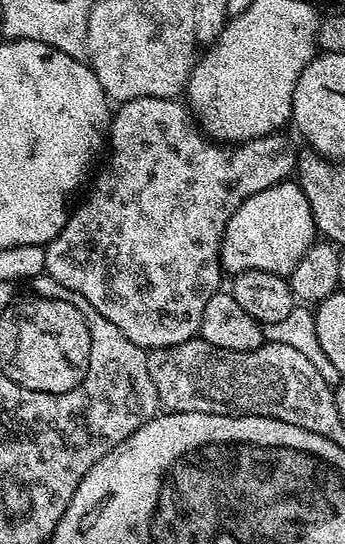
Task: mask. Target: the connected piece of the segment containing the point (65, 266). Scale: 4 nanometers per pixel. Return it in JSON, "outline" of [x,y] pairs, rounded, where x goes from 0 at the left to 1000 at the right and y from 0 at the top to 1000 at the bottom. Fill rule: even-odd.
{"outline":[[[409,178],[357,186],[328,202],[313,246],[319,298],[310,300],[307,313],[275,329],[261,364],[226,386],[217,382],[194,397],[191,414],[159,432],[157,441],[130,452],[130,507],[197,528],[197,535],[243,542],[243,550],[255,550],[255,557],[278,564],[278,572],[290,572],[301,586],[313,586],[313,594],[336,594],[336,601],[348,601],[348,608],[359,608],[359,616],[371,616],[383,631],[426,645],[484,642],[510,631],[533,631],[577,618],[591,586],[591,563],[603,559],[603,550],[614,550],[620,539],[646,529],[643,434],[661,417],[661,403],[672,403],[672,395],[690,386],[696,373],[707,373],[707,366],[849,327],[864,307],[867,276],[852,274],[849,263],[835,254],[817,252],[814,243],[780,244],[771,252],[745,252],[699,263],[635,263],[586,243],[559,206],[522,188],[525,184],[487,178]]]}

